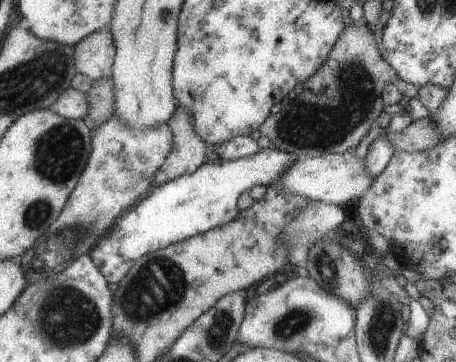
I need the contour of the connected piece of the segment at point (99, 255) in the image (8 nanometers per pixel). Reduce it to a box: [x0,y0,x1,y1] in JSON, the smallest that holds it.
[90,147,297,282]

